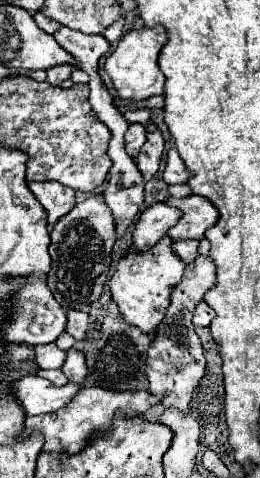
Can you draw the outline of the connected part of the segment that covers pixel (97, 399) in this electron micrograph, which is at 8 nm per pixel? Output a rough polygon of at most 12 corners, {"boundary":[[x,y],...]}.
{"boundary":[[82,388],[58,412],[26,418],[42,450],[76,454],[116,410],[144,414],[150,390]]}

